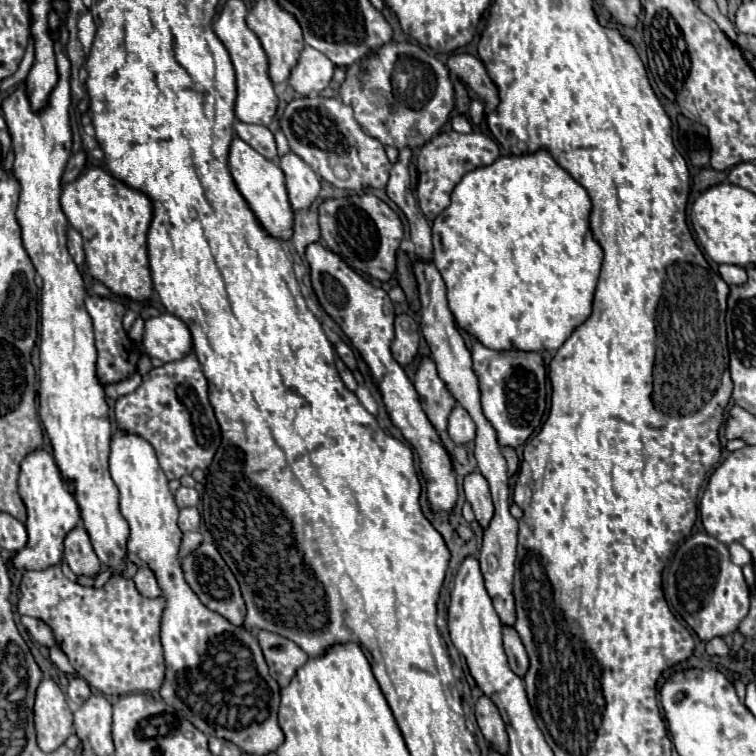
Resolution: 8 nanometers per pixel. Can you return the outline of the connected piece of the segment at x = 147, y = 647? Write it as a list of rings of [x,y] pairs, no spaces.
[[[54,565],[42,571],[26,571],[20,583],[18,613],[36,617],[44,621],[50,629],[54,629],[56,643],[68,655],[72,667],[76,669],[76,675],[86,679],[92,687],[96,687],[104,695],[126,695],[136,691],[146,693],[146,691],[160,689],[166,673],[162,643],[160,643],[160,619],[164,609],[166,609],[164,597],[156,597],[156,599],[142,597],[134,581],[122,575],[112,575],[102,589],[94,589],[70,581],[62,573],[60,565]]]

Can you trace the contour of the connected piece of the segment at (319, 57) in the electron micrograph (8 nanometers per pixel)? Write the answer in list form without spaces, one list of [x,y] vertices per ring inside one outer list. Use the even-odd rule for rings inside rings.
[[[304,47],[296,67],[290,73],[288,83],[294,87],[296,93],[312,95],[326,89],[332,75],[334,75],[334,63],[324,53],[312,47]]]

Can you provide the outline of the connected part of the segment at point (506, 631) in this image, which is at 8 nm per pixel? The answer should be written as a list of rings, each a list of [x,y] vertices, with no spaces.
[[[502,625],[502,637],[504,637],[504,649],[506,649],[512,671],[516,675],[524,677],[526,669],[528,669],[528,657],[526,657],[526,651],[524,651],[524,645],[522,645],[518,633],[514,633],[514,627],[510,627],[510,625]]]

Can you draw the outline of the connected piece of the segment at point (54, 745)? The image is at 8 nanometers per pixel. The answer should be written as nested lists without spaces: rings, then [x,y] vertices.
[[[44,679],[36,691],[34,703],[34,727],[38,747],[46,753],[56,751],[72,733],[72,711],[66,705],[66,697],[52,679]]]

